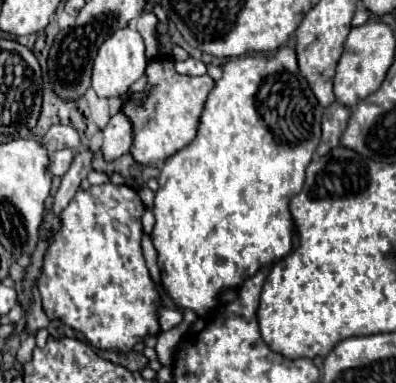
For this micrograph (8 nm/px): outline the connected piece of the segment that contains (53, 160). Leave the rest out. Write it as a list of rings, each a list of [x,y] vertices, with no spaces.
[[[57,150],[57,152],[49,154],[49,172],[53,176],[63,176],[71,166],[73,156],[75,154],[71,150]]]

